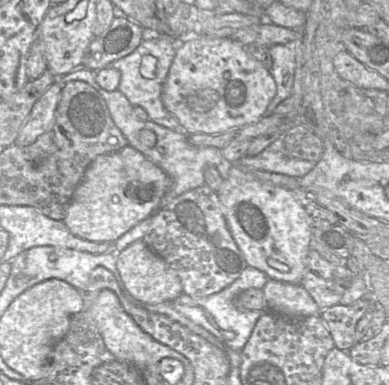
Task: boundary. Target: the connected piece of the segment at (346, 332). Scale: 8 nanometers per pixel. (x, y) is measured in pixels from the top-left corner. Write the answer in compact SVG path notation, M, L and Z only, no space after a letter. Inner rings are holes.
M361 298L351 305L334 305L320 310L336 349L349 351L356 342L356 325L369 309L369 302Z

